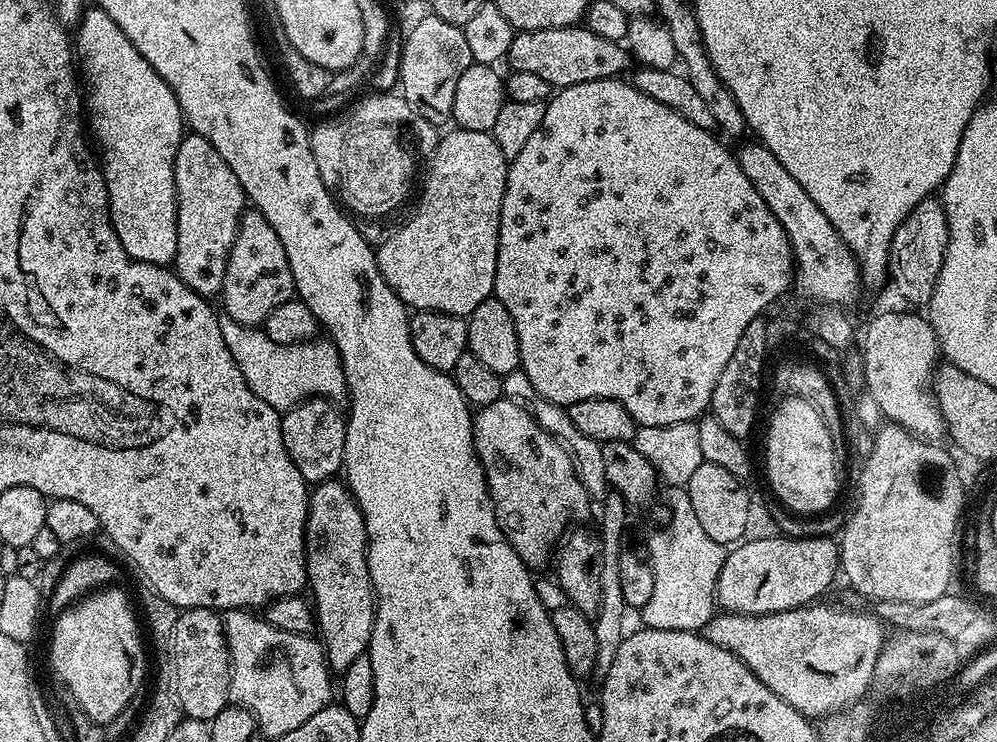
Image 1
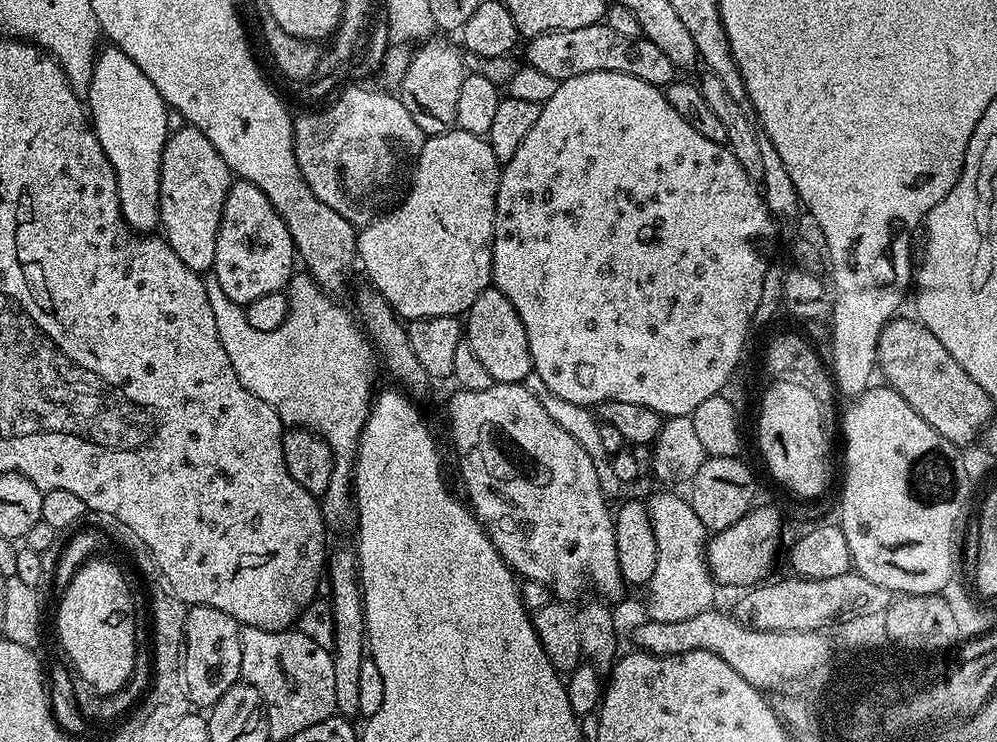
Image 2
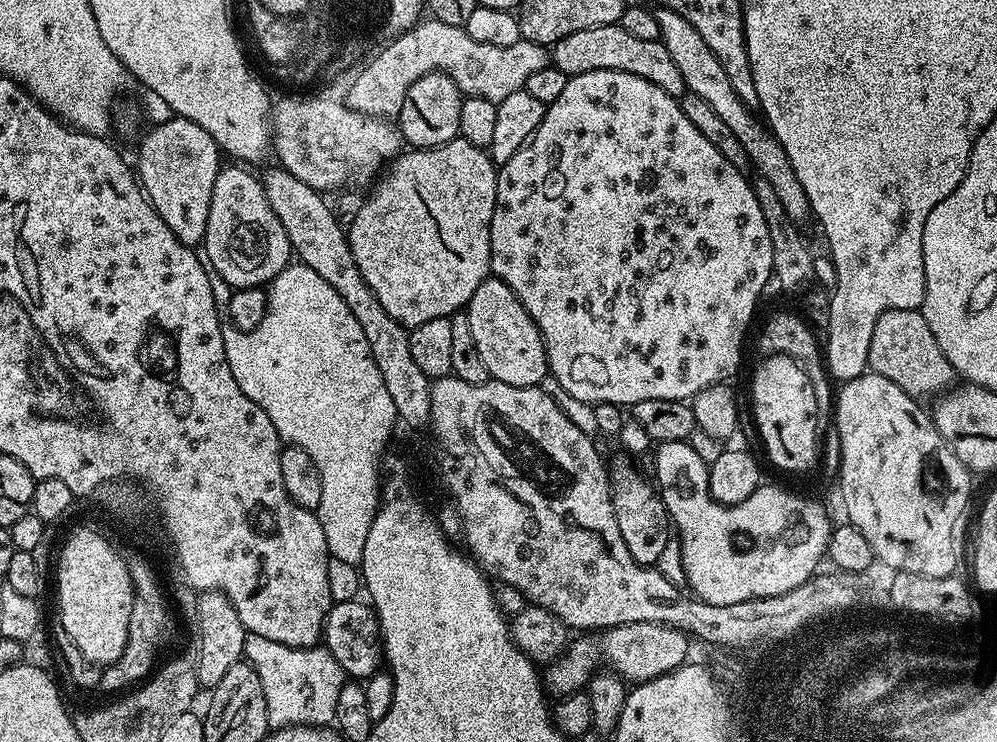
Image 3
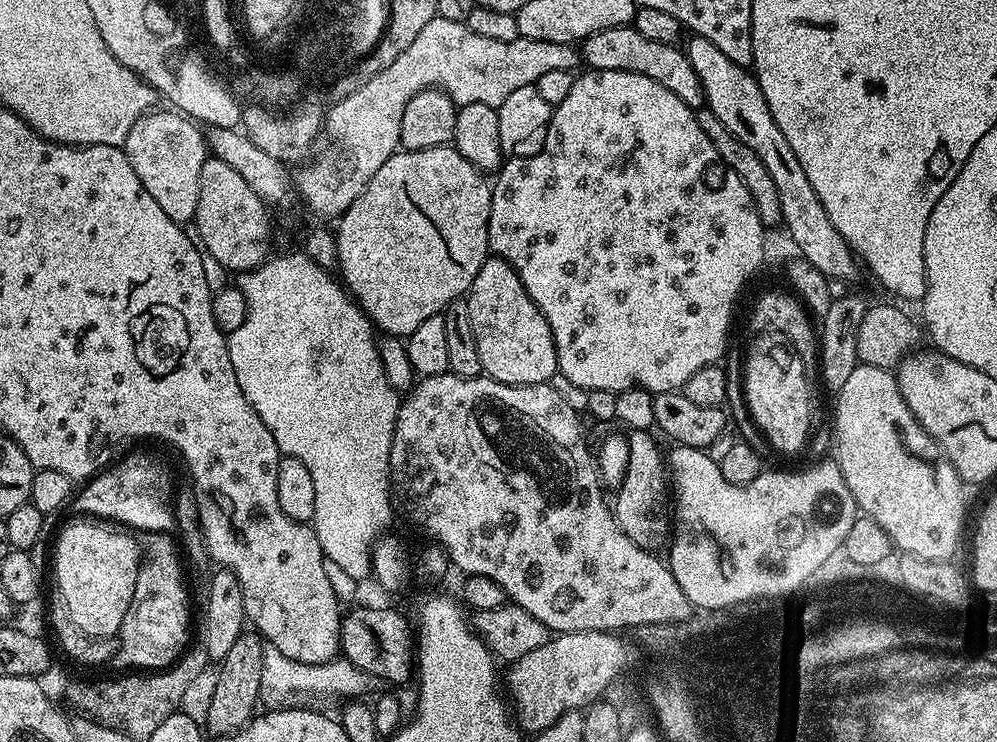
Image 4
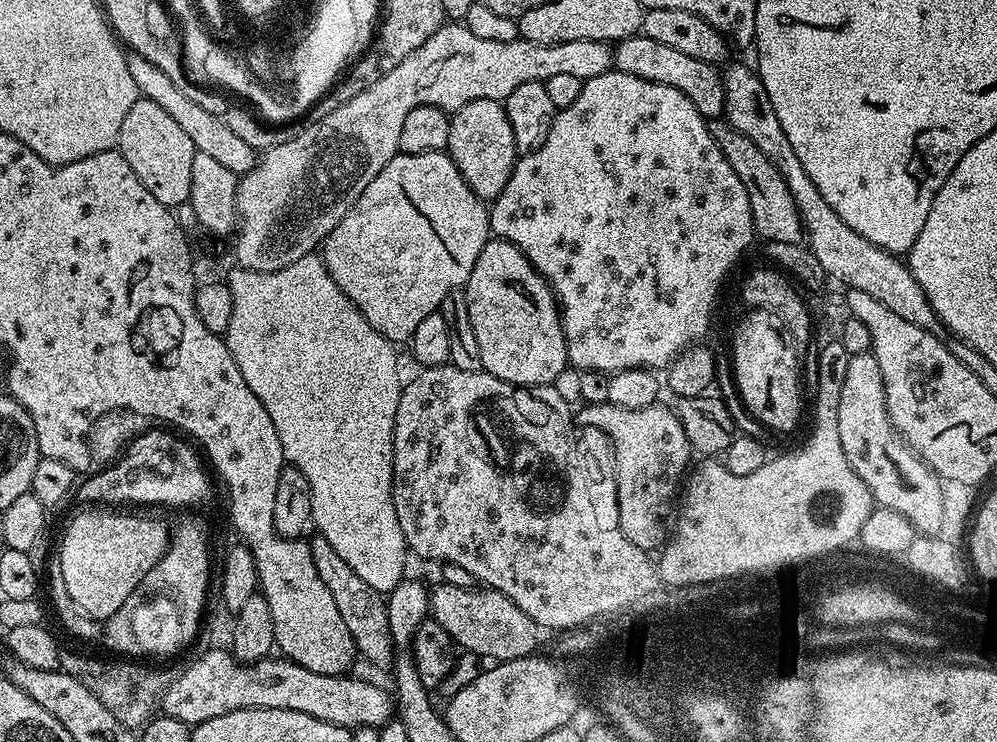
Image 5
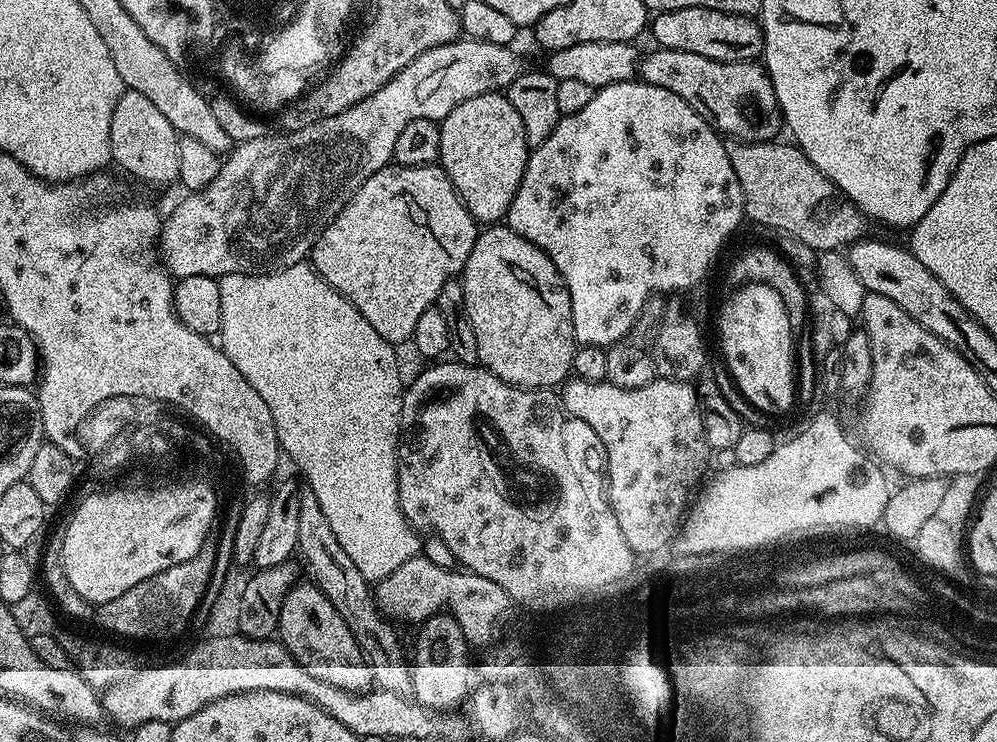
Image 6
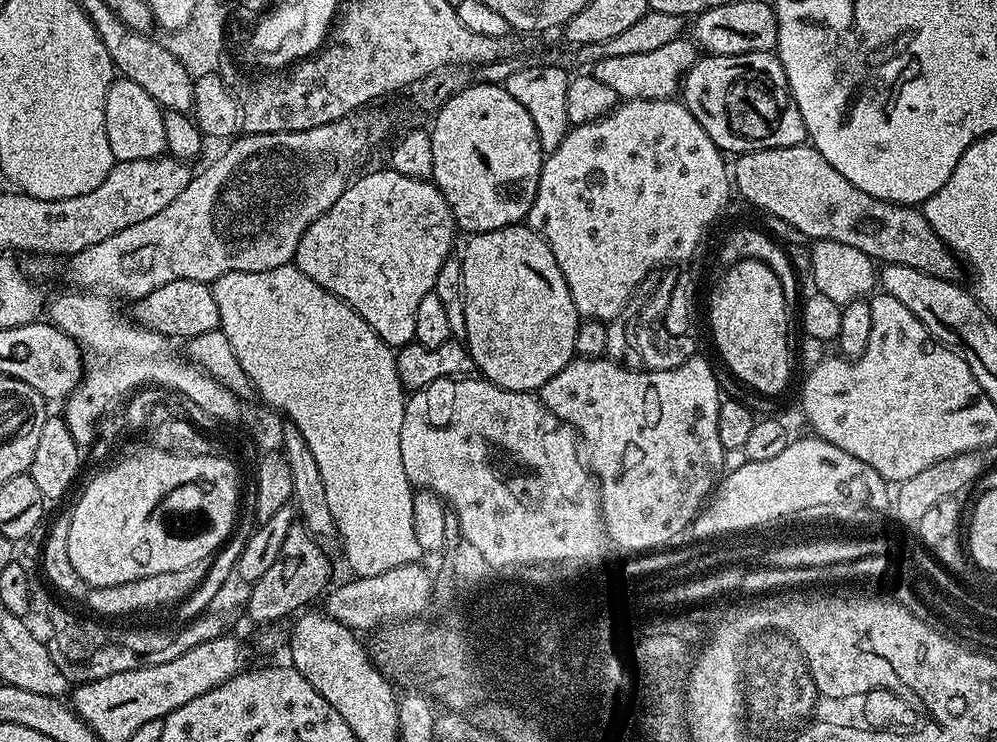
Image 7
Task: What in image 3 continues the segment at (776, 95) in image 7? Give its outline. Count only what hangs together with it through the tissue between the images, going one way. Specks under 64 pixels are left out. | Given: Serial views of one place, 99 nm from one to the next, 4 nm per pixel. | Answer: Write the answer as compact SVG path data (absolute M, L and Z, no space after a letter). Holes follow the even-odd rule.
M619 23L578 30L578 34L566 34L566 38L551 45L550 64L568 77L590 74L590 70L618 70L638 74L638 78L646 78L646 82L677 98L686 91L682 73L678 71L674 58L670 58L670 50L666 50L664 43L650 38L634 38L634 34L630 34L630 30L622 30Z

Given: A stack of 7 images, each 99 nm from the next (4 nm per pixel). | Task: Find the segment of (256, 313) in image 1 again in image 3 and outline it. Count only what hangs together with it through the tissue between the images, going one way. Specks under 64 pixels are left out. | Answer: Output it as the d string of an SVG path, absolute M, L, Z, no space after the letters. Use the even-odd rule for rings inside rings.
M229 164L221 167L214 180L214 189L211 195L209 217L206 224L206 234L202 245L202 252L209 267L230 286L229 289L263 287L271 283L272 279L287 268L292 260L292 251L289 246L289 238L282 222L278 221L269 199L263 181L250 173L247 167L240 164Z

